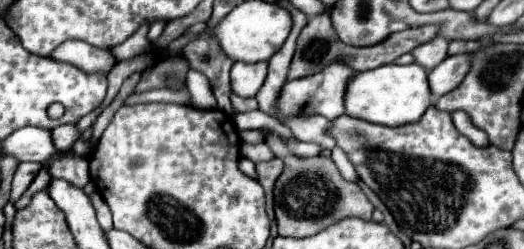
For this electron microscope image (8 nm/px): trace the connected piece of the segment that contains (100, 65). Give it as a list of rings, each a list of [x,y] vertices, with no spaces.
[[[68,41],[60,45],[54,53],[52,59],[66,59],[68,63],[80,67],[86,73],[98,73],[98,75],[108,75],[108,71],[116,65],[116,57],[110,51],[96,49],[88,43],[80,41]]]

